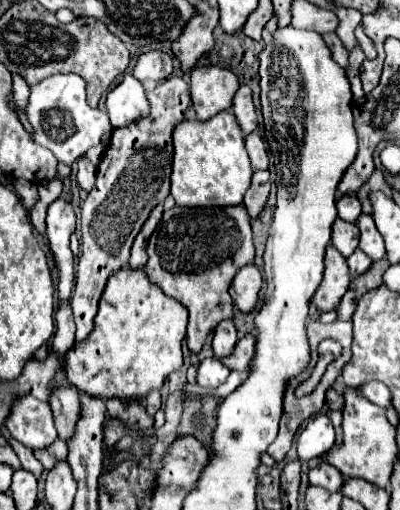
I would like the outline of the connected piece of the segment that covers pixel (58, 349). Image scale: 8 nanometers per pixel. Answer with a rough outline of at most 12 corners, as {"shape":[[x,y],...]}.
{"shape":[[69,303],[57,309],[51,349],[63,359],[75,343]]}

